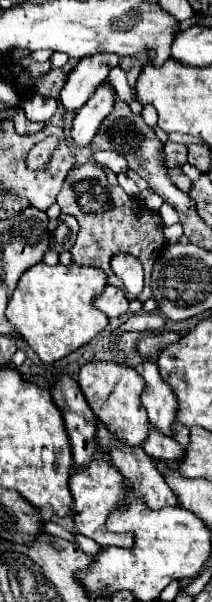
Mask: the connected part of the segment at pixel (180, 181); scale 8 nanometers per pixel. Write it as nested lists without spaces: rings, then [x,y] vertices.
[[[174,168],[174,170],[170,170],[170,176],[172,176],[172,182],[174,182],[174,186],[176,186],[176,188],[180,188],[182,192],[188,192],[188,188],[192,186],[190,178],[188,178],[188,176],[184,176],[180,168]]]

